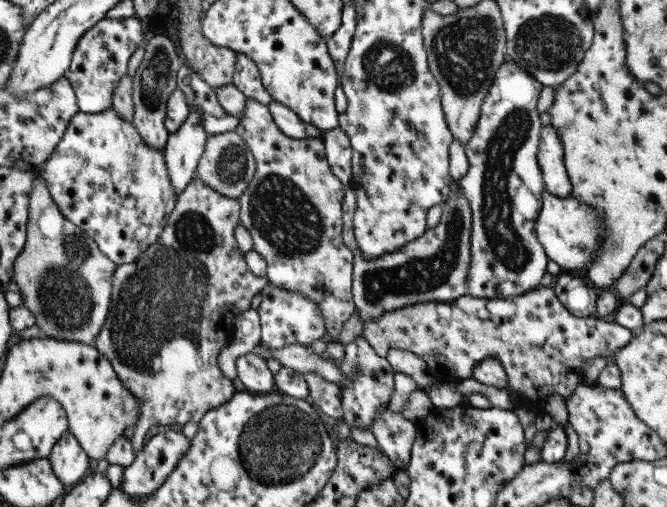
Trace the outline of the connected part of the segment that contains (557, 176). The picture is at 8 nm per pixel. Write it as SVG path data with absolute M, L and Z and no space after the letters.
M551 125L542 126L536 154L537 164L541 171L544 190L559 198L567 197L572 187L565 174L562 156L560 138L555 129Z

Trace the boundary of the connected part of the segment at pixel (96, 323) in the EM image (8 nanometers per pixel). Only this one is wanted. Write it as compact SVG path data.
M40 166L35 168L33 179L31 179L26 239L22 251L15 257L12 266L12 280L17 286L18 293L23 297L23 305L33 314L34 325L39 327L41 336L82 342L93 346L94 338L109 312L112 274L116 269L116 264L98 249L92 238L81 233L79 227L61 216L39 172Z

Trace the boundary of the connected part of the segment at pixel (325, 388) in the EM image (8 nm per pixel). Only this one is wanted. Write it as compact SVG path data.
M306 372L304 377L308 388L307 400L311 406L331 419L341 419L341 394L338 386L321 379L312 372Z

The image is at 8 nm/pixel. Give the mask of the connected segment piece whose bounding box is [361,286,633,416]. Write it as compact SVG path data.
M537 286L515 296L486 299L465 294L450 301L415 303L396 311L384 312L376 316L376 319L363 323L361 335L377 356L385 357L388 350L394 348L412 352L425 362L429 370L428 375L435 381L441 378L441 372L445 380L449 376L453 380L455 376L469 379L472 376L472 368L475 368L480 360L497 359L507 375L505 388L523 402L522 406L525 406L526 410L539 416L545 414L543 408L549 396L557 394L565 400L573 394L576 386L583 382L579 376L581 364L585 360L614 354L629 342L632 332L614 321L573 316L565 310L551 286Z

